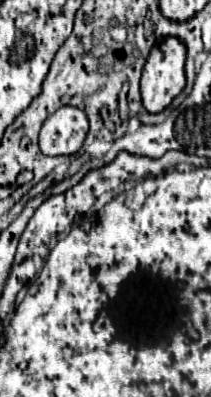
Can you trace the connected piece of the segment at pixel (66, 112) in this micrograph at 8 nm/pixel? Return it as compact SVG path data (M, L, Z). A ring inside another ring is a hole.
M60 107L50 115L40 131L40 149L44 155L74 155L88 135L88 117L78 107Z

